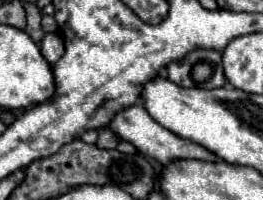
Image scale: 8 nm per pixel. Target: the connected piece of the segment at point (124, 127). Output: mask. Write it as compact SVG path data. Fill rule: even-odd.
M143 103L139 105L133 105L131 109L125 109L121 113L117 113L115 121L111 121L109 129L113 129L121 139L133 143L141 153L153 157L155 161L159 161L161 165L169 165L173 161L179 161L179 159L199 159L199 161L217 161L217 155L211 153L209 149L205 149L203 145L199 143L193 143L189 139L183 139L175 133L171 133L169 129L165 129L163 125L159 125L145 109Z

